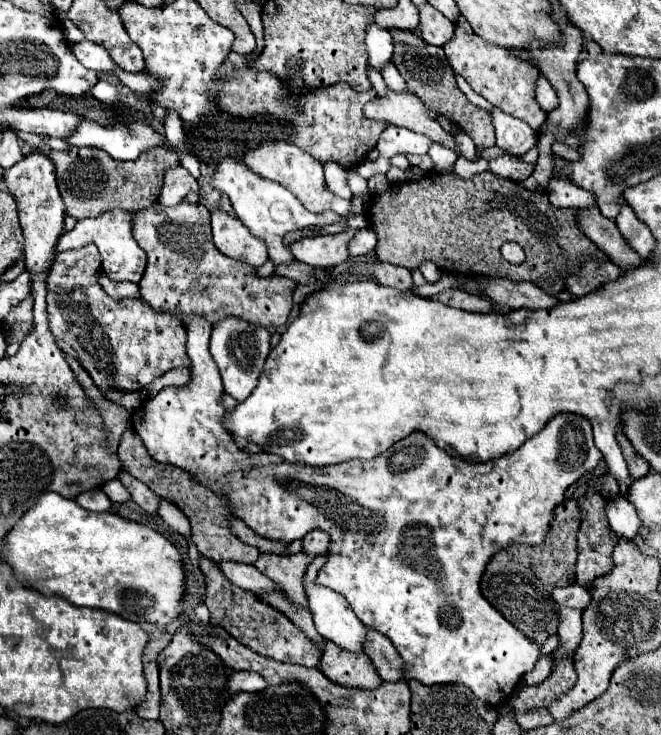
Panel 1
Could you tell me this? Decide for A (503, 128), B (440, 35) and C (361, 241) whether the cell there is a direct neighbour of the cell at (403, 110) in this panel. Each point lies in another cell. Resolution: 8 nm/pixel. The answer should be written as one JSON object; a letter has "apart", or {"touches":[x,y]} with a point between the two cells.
{"A":"apart","B":"apart","C":"apart"}

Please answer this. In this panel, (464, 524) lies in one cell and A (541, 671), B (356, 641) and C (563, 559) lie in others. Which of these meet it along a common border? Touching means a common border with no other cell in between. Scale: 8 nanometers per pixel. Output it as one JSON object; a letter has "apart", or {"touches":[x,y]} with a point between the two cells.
{"A":{"touches":[531,670]},"B":{"touches":[345,599]},"C":{"touches":[487,564]}}

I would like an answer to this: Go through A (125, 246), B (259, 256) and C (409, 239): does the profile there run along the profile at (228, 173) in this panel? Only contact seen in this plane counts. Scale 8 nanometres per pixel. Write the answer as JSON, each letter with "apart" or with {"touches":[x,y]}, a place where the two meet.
{"A":"apart","B":{"touches":[253,233]},"C":{"touches":[367,219]}}

